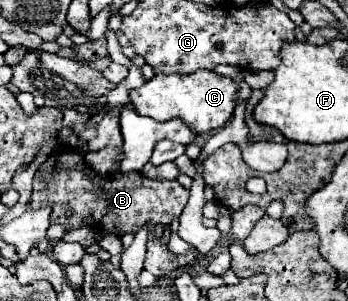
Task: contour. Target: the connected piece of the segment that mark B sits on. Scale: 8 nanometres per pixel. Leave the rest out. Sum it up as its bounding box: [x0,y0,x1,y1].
[31,145,199,279]

